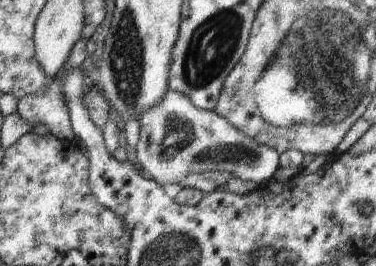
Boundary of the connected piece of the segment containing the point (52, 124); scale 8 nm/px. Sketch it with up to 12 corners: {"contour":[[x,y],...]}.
{"contour":[[53,79],[41,95],[18,99],[17,113],[33,127],[44,124],[61,141],[76,136]]}

